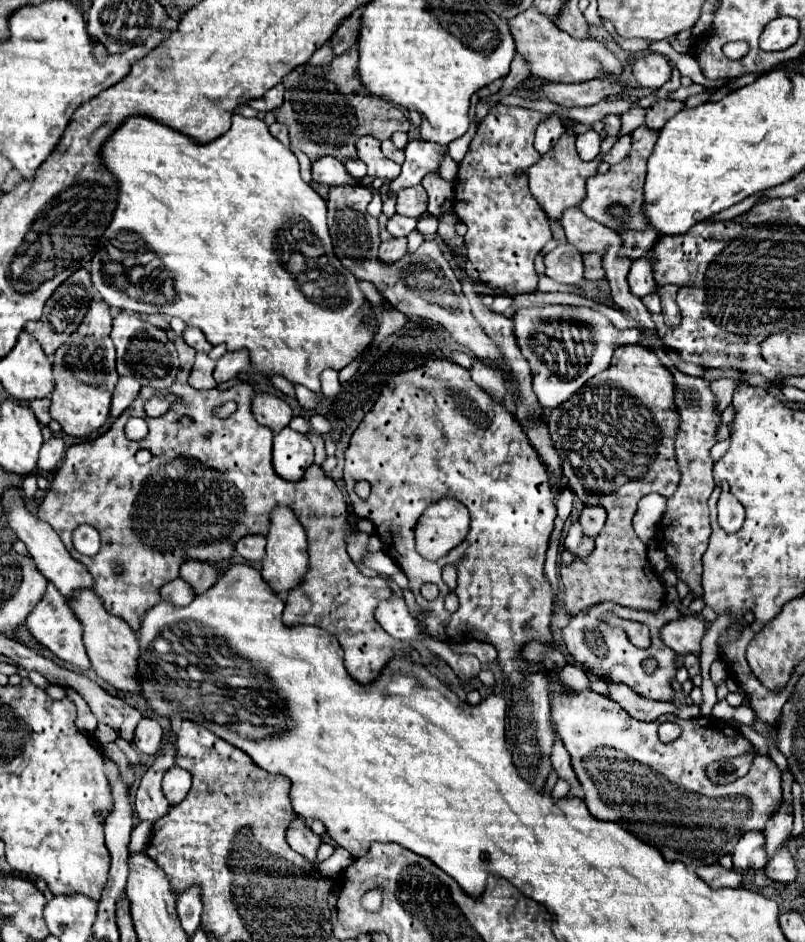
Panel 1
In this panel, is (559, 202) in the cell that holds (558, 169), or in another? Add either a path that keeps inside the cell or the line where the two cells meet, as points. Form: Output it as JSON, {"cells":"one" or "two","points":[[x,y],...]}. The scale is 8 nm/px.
{"cells":"one","points":[[560,178]]}

